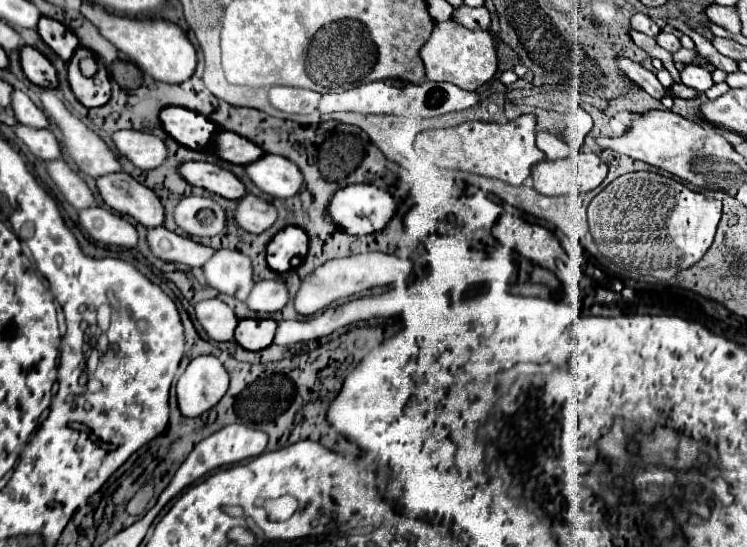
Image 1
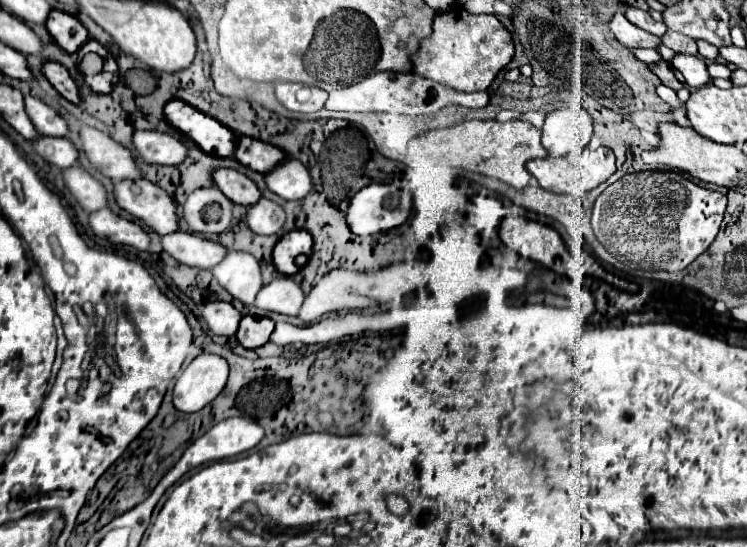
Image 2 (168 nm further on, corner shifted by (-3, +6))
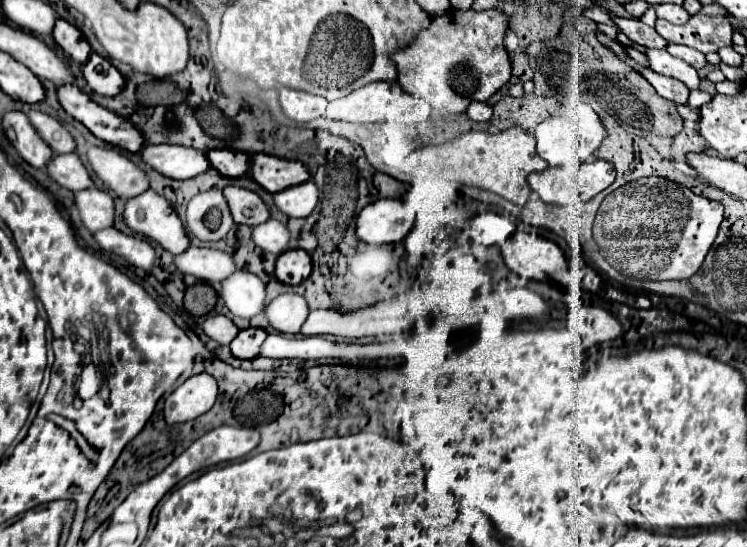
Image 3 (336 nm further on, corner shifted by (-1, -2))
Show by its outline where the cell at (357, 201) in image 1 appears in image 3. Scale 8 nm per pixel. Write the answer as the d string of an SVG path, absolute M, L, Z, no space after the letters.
M381 198L367 204L357 216L357 238L367 244L391 244L403 240L413 228L415 212L403 200Z

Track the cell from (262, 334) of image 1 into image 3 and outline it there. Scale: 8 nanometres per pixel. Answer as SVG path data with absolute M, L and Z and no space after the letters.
M245 328L231 342L231 352L235 358L251 360L259 356L259 348L265 342L265 338L267 338L267 332L263 328Z

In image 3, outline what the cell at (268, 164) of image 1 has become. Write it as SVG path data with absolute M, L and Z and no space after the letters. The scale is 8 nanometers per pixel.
M303 182L301 186L289 186L289 190L281 190L281 194L275 194L275 206L291 216L291 218L305 218L313 212L317 200L319 200L319 190L315 190L315 182Z

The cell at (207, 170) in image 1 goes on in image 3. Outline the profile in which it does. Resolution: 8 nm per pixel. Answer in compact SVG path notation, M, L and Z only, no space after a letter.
M227 186L223 190L223 196L225 196L225 200L231 208L233 220L237 224L257 226L257 224L269 220L269 208L255 192L239 188L239 186Z

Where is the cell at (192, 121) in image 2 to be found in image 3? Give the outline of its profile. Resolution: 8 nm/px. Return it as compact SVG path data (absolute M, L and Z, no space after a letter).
M223 148L223 150L209 150L207 152L209 156L209 162L215 170L219 170L223 176L229 176L229 178L239 178L239 176L245 176L247 170L249 170L249 154L245 152L239 152L239 150L229 150L229 148Z

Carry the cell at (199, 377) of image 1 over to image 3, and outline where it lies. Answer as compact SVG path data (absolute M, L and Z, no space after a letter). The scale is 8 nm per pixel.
M195 374L187 378L173 394L165 400L165 420L173 424L195 420L197 416L211 410L217 400L217 380L207 374Z

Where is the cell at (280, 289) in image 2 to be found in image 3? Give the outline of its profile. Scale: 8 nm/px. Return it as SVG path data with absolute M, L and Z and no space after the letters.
M281 294L275 300L271 300L265 306L265 316L269 320L269 324L277 330L277 332L299 332L301 324L305 322L309 308L303 296L299 294Z

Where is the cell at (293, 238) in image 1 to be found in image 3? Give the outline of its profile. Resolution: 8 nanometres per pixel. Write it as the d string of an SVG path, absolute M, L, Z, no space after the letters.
M285 250L275 262L275 276L285 284L301 284L311 274L311 258L305 250Z

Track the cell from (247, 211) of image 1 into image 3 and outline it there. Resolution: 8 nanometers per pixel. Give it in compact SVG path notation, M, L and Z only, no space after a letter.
M269 218L269 222L255 226L251 238L259 248L273 252L275 256L279 256L289 248L289 230L285 224L277 222L275 218Z

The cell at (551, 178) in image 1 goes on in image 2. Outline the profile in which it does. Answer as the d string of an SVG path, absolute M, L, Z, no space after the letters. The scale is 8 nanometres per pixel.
M585 148L579 154L569 154L569 156L561 156L561 158L543 158L543 160L531 160L527 162L527 170L531 176L537 178L539 186L555 192L555 194L585 194L593 188L597 188L599 184L603 184L617 168L615 168L615 156L613 150L609 148L597 148L597 150L589 150Z

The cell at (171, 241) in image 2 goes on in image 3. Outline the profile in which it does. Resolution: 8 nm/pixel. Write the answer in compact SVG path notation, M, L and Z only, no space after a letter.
M189 246L189 250L177 254L173 260L183 274L191 274L209 284L217 284L235 272L233 258L227 252L213 248Z

